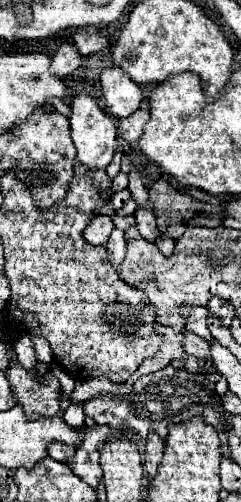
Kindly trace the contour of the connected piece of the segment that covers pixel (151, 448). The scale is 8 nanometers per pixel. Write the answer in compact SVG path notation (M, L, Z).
M148 436L146 440L146 452L144 452L144 460L146 460L146 470L150 474L150 480L154 478L154 472L164 456L164 442L158 436Z

